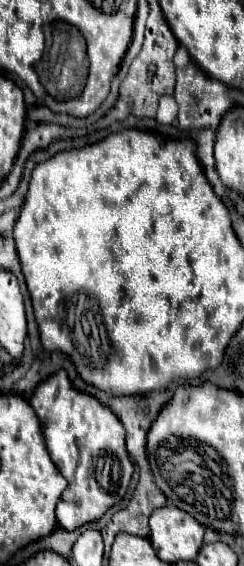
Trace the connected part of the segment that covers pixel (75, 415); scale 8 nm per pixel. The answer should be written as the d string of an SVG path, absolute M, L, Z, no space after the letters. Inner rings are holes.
M58 371L54 377L40 383L30 397L30 405L42 421L50 459L70 481L56 505L58 525L66 531L74 531L86 523L98 521L112 505L122 501L134 473L124 443L126 431L122 423L94 397L74 391L66 371Z

